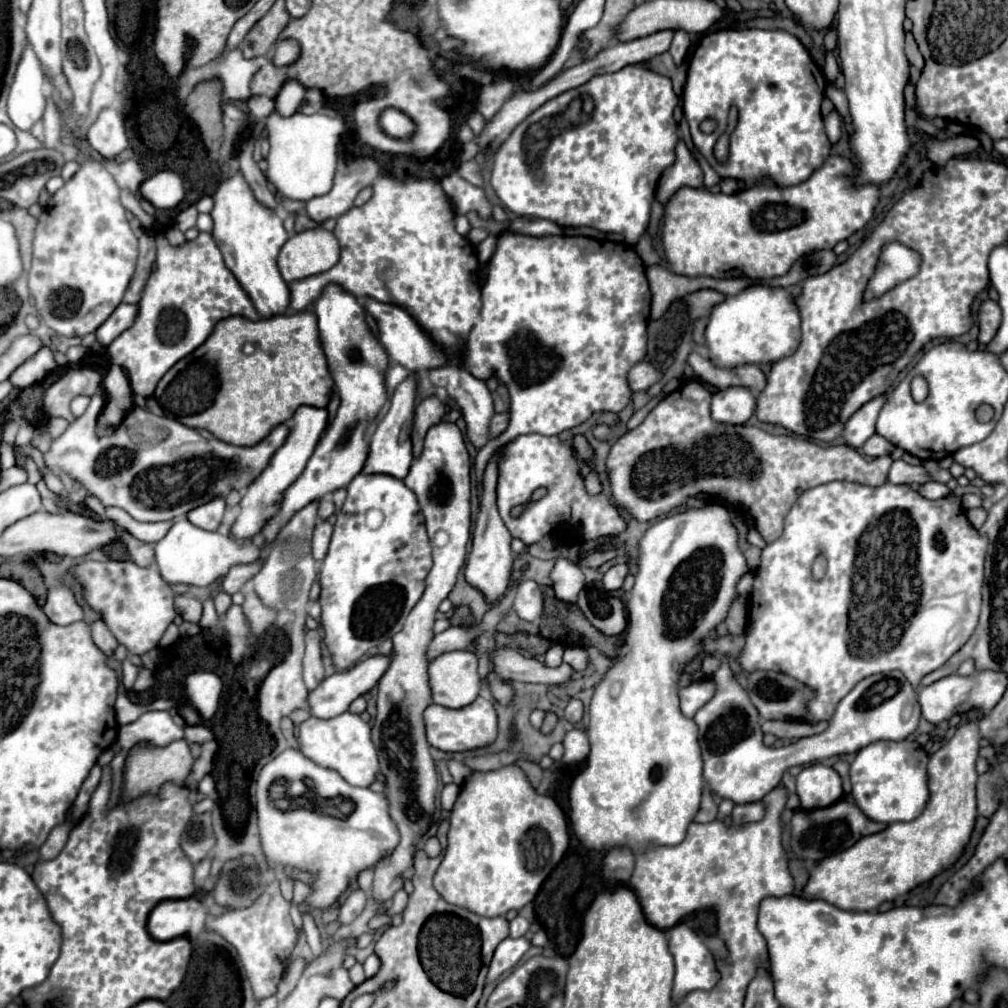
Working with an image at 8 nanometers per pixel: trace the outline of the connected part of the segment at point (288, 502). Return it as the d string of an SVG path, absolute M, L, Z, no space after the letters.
M327 284L315 302L315 314L319 320L319 336L323 342L323 350L341 404L331 426L319 440L313 456L309 458L303 474L283 492L283 502L279 504L277 514L271 516L261 528L261 532L255 536L255 540L261 540L263 544L273 542L279 530L293 518L295 512L315 500L321 500L329 492L345 488L353 480L353 476L363 470L369 454L367 432L371 426L377 424L377 416L381 414L381 408L389 398L385 382L389 356L377 336L369 330L361 302L343 286Z

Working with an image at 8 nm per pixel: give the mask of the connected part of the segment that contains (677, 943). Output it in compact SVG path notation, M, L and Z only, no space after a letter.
M685 922L675 924L669 928L669 952L675 958L675 978L673 978L673 1004L683 1000L693 990L713 990L719 982L719 970L715 964L715 958L711 950L703 944L703 940L697 936L693 928L689 928Z

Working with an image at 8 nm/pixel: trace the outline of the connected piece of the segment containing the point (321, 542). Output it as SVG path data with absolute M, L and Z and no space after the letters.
M323 520L321 524L317 524L315 534L313 534L313 558L315 560L323 560L325 558L331 534L333 534L333 526L327 520Z

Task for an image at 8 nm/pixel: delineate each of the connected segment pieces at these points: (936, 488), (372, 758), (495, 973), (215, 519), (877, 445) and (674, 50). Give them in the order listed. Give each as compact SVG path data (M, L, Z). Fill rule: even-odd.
M925 482L919 490L919 494L923 494L925 498L931 498L931 500L937 500L937 498L945 498L951 494L951 490L947 488L947 484L941 484L941 482Z
M343 712L331 720L319 720L311 716L299 724L297 742L301 754L305 754L321 768L331 768L339 772L351 786L367 788L375 782L379 774L379 758L371 740L371 724L363 722L357 714Z
M505 938L495 950L495 956L487 974L487 982L497 980L503 972L519 964L519 960L525 956L529 948L531 948L531 942L527 938Z
M215 496L215 498L209 500L207 504L201 504L199 508L191 510L191 512L187 514L187 518L189 518L195 526L199 526L199 528L203 528L203 530L217 530L219 524L221 524L221 520L223 520L223 512L225 512L225 498Z
M873 434L867 442L865 442L865 446L863 446L863 452L867 454L867 456L885 456L885 454L891 454L895 450L895 446L889 442L889 440L885 440L883 436L879 436L879 434Z
M677 30L675 38L671 42L671 48L669 48L669 52L671 52L671 56L673 56L673 60L675 60L677 66L683 62L685 54L687 54L687 48L689 48L689 36L687 36L687 32Z

